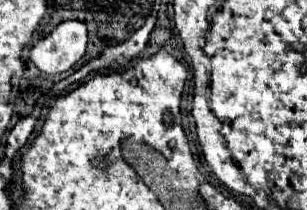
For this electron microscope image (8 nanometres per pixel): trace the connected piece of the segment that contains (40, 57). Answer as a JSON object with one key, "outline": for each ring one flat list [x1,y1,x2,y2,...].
{"outline":[[61,22,49,36,41,38,29,50,29,60,45,74,63,74,77,66,85,56,87,28,83,22]]}

